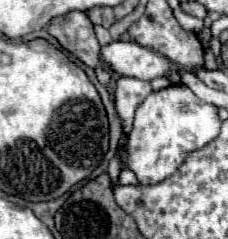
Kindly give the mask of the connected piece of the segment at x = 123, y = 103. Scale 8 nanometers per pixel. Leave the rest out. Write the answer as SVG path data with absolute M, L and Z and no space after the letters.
M119 77L115 83L115 93L113 93L113 101L115 107L123 119L123 131L131 131L131 123L135 117L135 109L139 107L139 103L143 103L143 99L151 93L151 83L149 81L141 81L141 79L133 79L133 77Z

